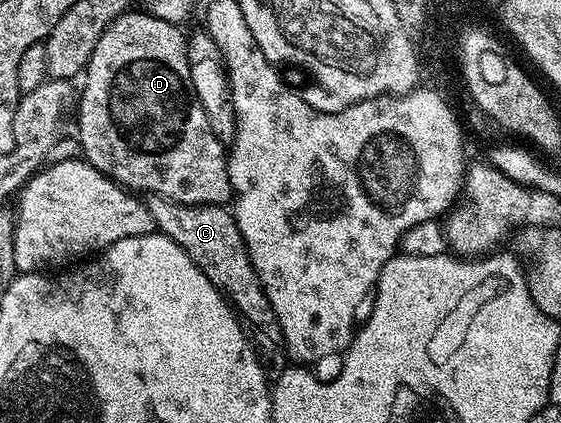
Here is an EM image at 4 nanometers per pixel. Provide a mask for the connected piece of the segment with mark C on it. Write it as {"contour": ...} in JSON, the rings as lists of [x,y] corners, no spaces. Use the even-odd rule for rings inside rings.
{"contour":[[[158,194],[148,195],[147,205],[154,227],[175,240],[175,244],[179,244],[179,248],[183,248],[183,252],[187,252],[187,256],[195,260],[199,272],[203,272],[203,276],[207,276],[207,280],[211,280],[217,291],[225,296],[226,302],[233,307],[239,324],[245,329],[247,340],[266,378],[275,380],[287,365],[285,337],[267,300],[265,287],[253,271],[251,256],[232,213],[225,206],[184,206],[161,198]]]}

